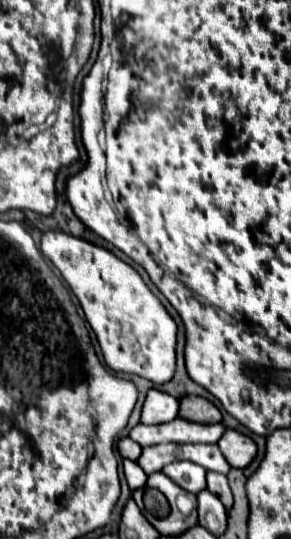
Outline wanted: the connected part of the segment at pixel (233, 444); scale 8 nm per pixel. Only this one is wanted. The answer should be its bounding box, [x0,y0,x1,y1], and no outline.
[217,429,257,469]

